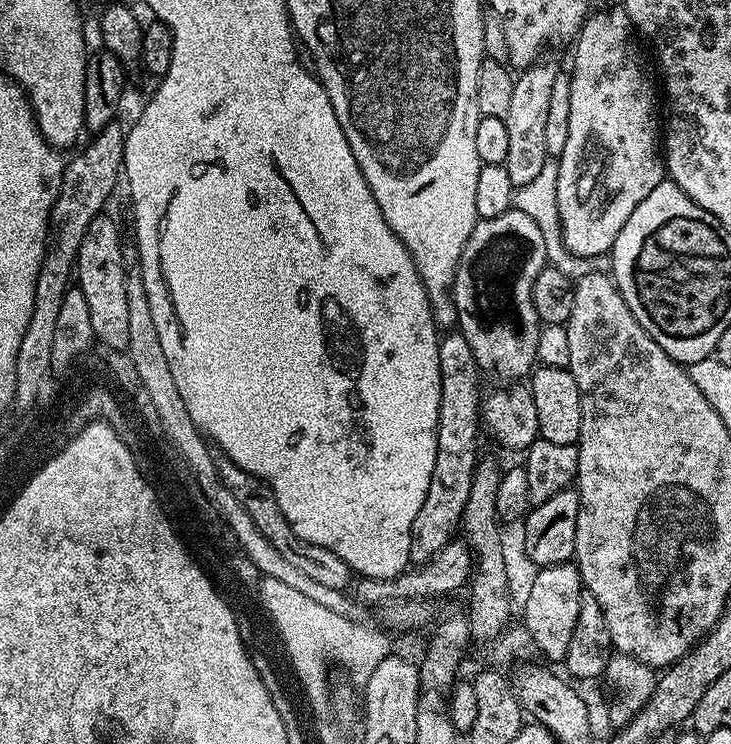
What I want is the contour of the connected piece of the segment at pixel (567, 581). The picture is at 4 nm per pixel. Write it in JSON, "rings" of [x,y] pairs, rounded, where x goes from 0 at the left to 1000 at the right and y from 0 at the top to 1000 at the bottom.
{"rings":[[[787,757],[751,758],[740,762],[722,790],[722,802],[717,806],[717,840],[726,870],[733,870],[750,887],[770,890],[774,872],[780,868],[780,856],[785,852],[785,840],[791,837],[791,815],[796,781]]]}

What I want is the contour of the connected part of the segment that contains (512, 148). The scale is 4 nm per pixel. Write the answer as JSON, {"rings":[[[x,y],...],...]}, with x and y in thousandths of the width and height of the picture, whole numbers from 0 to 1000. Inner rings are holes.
{"rings":[[[735,83],[718,90],[713,102],[703,106],[703,128],[698,130],[698,144],[692,148],[694,206],[688,223],[692,234],[698,234],[702,254],[720,250],[720,245],[736,235],[741,223],[752,212],[747,202],[747,152],[752,144],[752,126],[758,122],[758,105],[762,87]]]}

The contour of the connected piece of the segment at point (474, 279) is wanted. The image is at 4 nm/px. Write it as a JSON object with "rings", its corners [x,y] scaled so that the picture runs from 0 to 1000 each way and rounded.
{"rings":[[[703,277],[681,293],[653,294],[648,309],[632,336],[629,356],[618,375],[616,397],[624,410],[624,435],[627,445],[643,460],[648,470],[651,491],[661,501],[679,499],[691,505],[691,512],[711,513],[729,499],[735,488],[736,449],[740,444],[739,429],[731,417],[731,374],[750,355],[747,328],[741,312],[722,288],[714,288]]]}

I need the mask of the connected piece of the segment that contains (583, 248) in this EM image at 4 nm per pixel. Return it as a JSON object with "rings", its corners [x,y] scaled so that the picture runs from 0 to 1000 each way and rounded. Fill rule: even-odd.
{"rings":[[[843,8],[843,11],[829,12],[828,16],[811,15],[799,28],[785,54],[788,71],[782,75],[782,91],[780,90],[782,105],[780,110],[780,180],[774,185],[774,196],[769,202],[769,207],[763,212],[766,223],[763,228],[763,293],[772,328],[785,344],[817,347],[815,344],[824,343],[825,339],[826,343],[836,340],[851,304],[856,304],[856,293],[862,293],[862,288],[867,288],[867,277],[873,277],[873,272],[878,272],[878,266],[884,266],[884,261],[889,261],[889,255],[895,255],[895,250],[900,250],[911,241],[906,183],[900,172],[897,177],[897,124],[892,120],[891,105],[881,98],[881,91],[876,87],[869,67],[865,66],[865,48],[867,50],[867,39],[862,24],[854,17],[852,9]]]}

